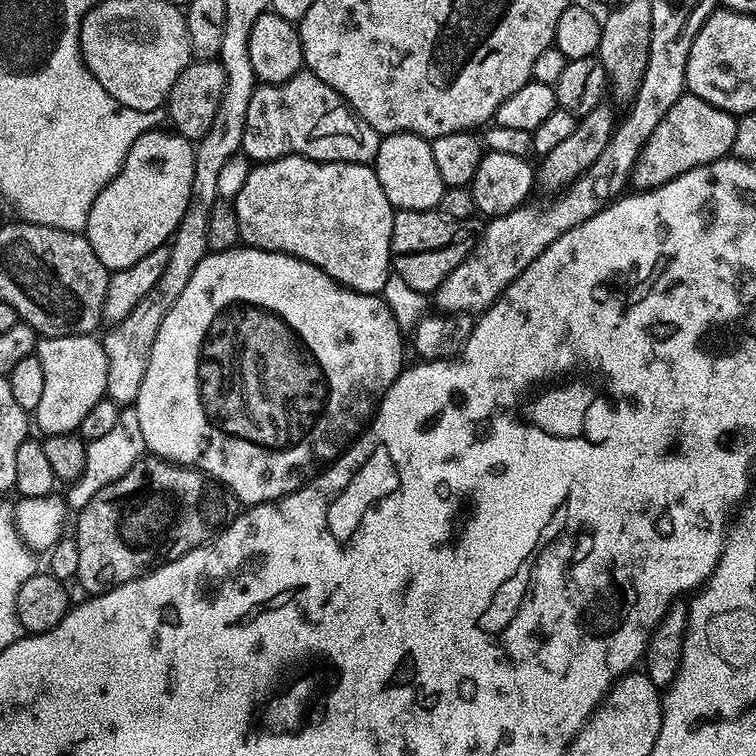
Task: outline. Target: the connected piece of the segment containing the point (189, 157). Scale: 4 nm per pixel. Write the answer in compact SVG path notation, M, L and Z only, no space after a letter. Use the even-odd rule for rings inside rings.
M153 130L142 134L134 142L134 146L130 146L130 150L122 162L122 170L118 170L118 174L106 185L102 190L102 194L98 194L94 206L90 206L90 218L88 219L86 235L90 246L94 250L94 254L98 254L98 262L102 262L102 266L106 266L109 273L126 270L126 266L134 266L134 262L138 262L141 258L146 258L146 254L150 254L150 250L165 247L176 232L178 222L182 222L182 214L186 214L186 206L190 202L190 194L194 186L194 158L196 157L196 150L193 141L187 140L187 138L180 135L179 132L175 130L167 130L168 132L160 131L164 130Z

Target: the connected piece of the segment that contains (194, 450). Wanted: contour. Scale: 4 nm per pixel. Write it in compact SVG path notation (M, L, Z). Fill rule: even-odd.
M247 246L228 248L225 252L209 251L202 262L198 262L194 274L190 274L186 290L178 294L178 302L174 302L166 318L162 318L162 326L158 326L158 338L154 338L154 346L150 350L146 378L142 378L142 390L138 390L134 405L138 423L142 425L144 447L160 460L200 469L223 485L233 497L236 495L241 505L251 506L280 500L303 488L317 475L315 464L324 466L336 460L350 447L350 442L357 439L372 423L381 398L405 367L404 344L406 348L405 337L383 295L344 288L318 266L281 252L267 252Z

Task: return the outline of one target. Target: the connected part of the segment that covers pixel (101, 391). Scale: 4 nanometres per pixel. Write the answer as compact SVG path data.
M92 334L46 336L37 343L34 356L40 360L45 375L42 398L34 411L35 427L37 424L44 436L76 432L94 402L106 396L108 363L103 343Z

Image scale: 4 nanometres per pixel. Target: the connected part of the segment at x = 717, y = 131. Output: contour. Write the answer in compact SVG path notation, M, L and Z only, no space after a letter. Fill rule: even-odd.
M691 94L680 96L678 102L674 102L674 106L666 110L666 118L658 122L646 146L642 146L634 162L631 187L636 190L651 190L690 170L725 159L732 152L737 123L737 117L733 113L710 106L710 102L702 98Z

